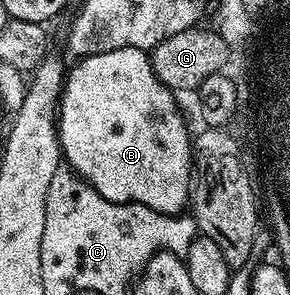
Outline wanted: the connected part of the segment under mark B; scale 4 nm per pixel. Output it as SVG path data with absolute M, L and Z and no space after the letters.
M120 48L107 50L103 54L87 56L76 61L74 68L68 69L64 88L61 92L60 107L57 114L57 132L61 141L61 155L64 163L81 179L85 180L103 198L116 204L142 204L156 212L177 214L189 203L189 189L191 187L191 132L185 129L185 120L177 109L178 97L156 77L152 69L150 53L144 48Z

